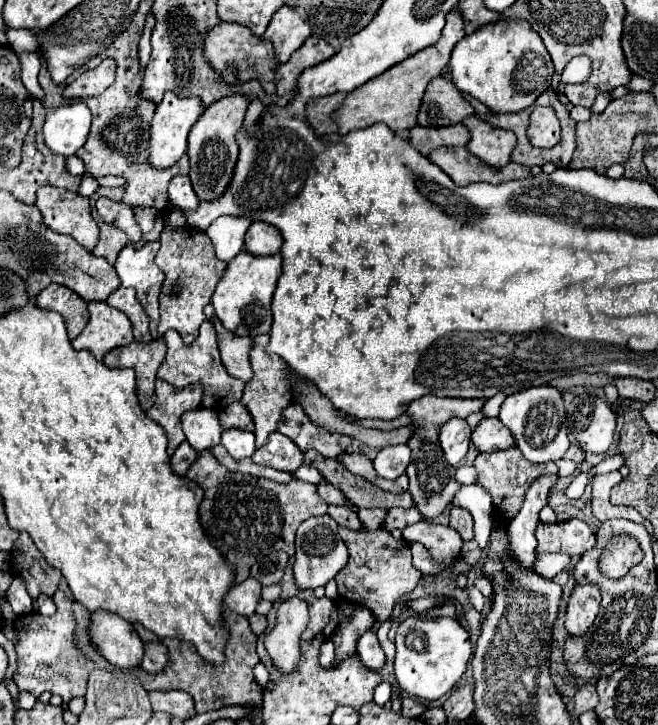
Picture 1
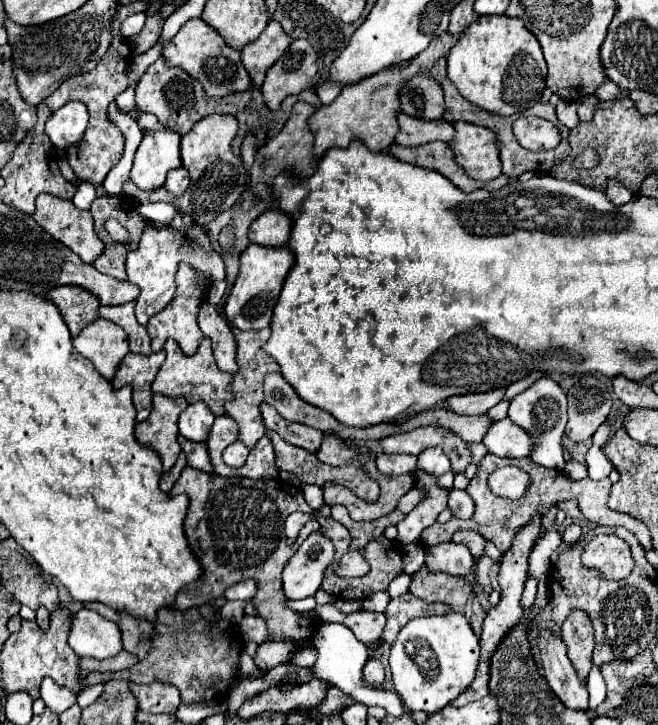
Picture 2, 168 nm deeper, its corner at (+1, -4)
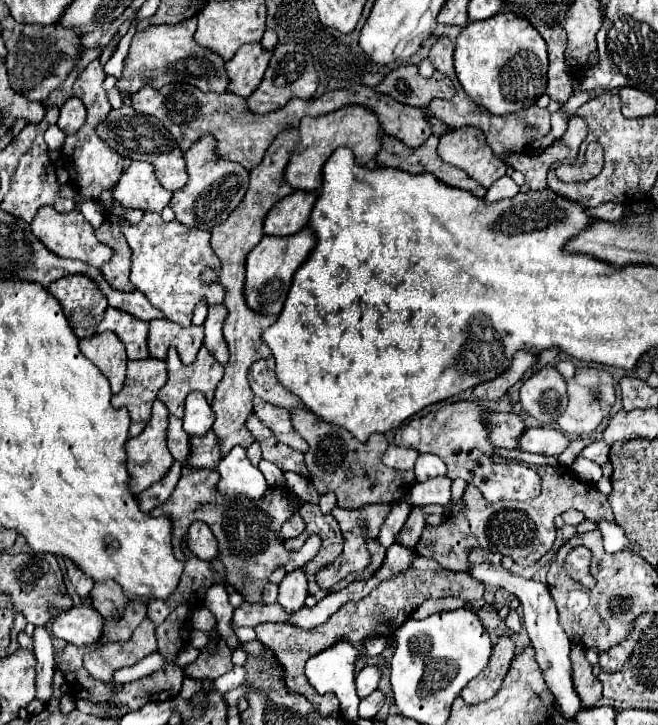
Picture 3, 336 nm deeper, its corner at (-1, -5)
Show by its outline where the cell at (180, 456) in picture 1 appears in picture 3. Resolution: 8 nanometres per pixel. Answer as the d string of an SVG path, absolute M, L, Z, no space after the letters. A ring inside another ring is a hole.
M175 461L175 463L171 465L171 469L167 471L167 475L165 475L161 481L153 483L151 487L147 487L145 491L141 491L141 493L137 495L139 509L141 509L143 513L147 513L147 511L151 511L153 507L161 505L161 503L173 493L175 485L177 485L177 481L179 481L179 475L181 475L181 463Z

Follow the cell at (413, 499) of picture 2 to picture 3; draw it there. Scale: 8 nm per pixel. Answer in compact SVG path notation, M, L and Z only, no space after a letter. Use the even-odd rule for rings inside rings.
M437 477L429 479L425 483L415 483L411 493L407 495L409 505L449 505L451 501L451 479L449 477Z

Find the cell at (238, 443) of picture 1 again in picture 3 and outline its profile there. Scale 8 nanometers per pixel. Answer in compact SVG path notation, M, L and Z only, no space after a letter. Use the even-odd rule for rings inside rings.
M243 447L231 449L229 455L223 457L217 465L217 471L221 477L217 483L217 493L225 499L235 499L243 495L251 501L259 501L269 489L263 473L251 465Z

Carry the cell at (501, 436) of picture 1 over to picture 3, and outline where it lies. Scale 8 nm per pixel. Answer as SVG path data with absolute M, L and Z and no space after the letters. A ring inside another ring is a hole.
M551 427L527 429L519 441L523 451L539 453L539 455L559 455L569 445L569 437Z

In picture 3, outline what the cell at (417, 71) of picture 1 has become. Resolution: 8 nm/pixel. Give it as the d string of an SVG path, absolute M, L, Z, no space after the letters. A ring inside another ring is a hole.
M343 107L339 111L321 115L321 117L303 117L299 125L299 143L293 149L293 155L285 167L285 183L293 189L317 191L323 181L323 165L337 147L349 147L359 165L369 165L379 151L379 121L367 107Z

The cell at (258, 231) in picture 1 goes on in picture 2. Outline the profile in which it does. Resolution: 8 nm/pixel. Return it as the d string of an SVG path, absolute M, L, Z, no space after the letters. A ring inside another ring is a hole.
M265 210L249 228L249 242L259 246L281 248L287 244L291 232L291 220L279 210Z

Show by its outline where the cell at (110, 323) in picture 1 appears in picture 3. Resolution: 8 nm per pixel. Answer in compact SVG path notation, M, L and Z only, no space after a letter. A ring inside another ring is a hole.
M99 333L79 341L79 349L109 379L111 391L119 393L119 389L125 383L125 365L127 365L125 347L119 341L119 337L115 337L113 333Z

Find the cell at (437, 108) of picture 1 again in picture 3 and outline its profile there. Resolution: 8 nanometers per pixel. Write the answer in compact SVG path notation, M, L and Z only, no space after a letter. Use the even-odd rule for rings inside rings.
M399 65L375 87L375 91L391 95L395 101L411 107L427 107L431 99L451 99L455 87L445 73L433 73L429 79L417 73L417 65Z

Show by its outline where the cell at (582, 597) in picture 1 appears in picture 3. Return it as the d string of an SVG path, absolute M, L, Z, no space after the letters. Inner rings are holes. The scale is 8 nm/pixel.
M575 641L573 649L571 649L571 665L573 665L573 675L571 675L573 677L573 687L575 687L575 693L581 699L583 709L595 707L601 699L601 683L593 675L591 665L585 659L579 641Z

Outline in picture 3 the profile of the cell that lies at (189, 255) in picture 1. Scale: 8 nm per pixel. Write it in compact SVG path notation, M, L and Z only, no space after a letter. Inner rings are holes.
M153 319L149 323L147 347L149 355L155 359L163 359L169 347L175 347L181 361L189 365L195 361L197 353L203 345L203 327L179 327L167 319Z

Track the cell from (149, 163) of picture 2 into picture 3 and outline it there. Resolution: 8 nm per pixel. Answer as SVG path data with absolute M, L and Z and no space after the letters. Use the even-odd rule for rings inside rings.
M133 161L123 171L111 195L123 209L161 213L169 205L173 193L163 189L163 185L155 179L151 163Z

